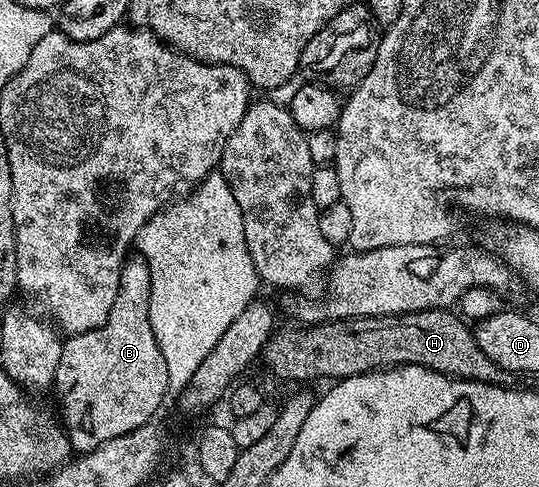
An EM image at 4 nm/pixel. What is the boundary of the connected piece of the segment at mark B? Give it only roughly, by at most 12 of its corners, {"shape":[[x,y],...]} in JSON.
{"shape":[[128,257],[103,326],[62,343],[74,453],[150,423],[170,395],[151,270]]}

